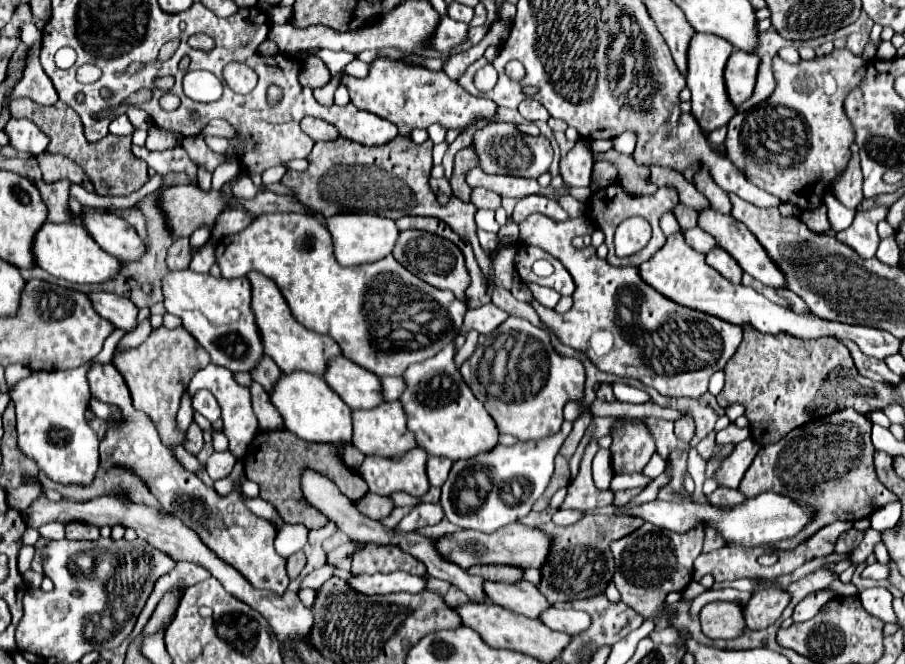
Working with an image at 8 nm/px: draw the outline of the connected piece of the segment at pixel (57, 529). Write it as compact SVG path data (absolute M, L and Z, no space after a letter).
M49 522L47 526L39 526L37 530L39 530L39 534L41 534L45 540L61 540L61 538L65 538L65 526L63 526L63 524Z

